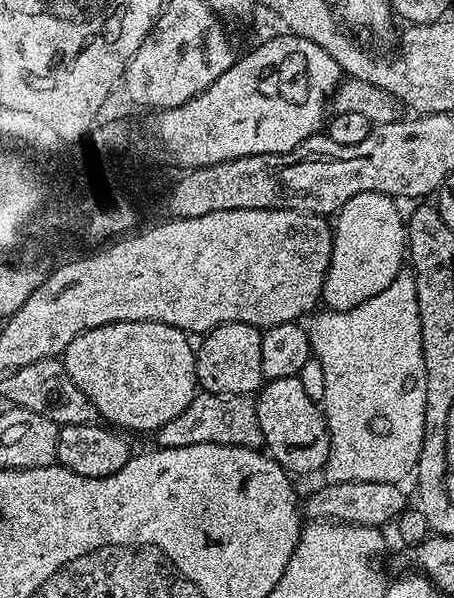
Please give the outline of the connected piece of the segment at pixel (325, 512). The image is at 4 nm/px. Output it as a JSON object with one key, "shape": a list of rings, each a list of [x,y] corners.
{"shape":[[[370,479],[369,481],[345,481],[344,483],[327,483],[322,485],[301,503],[301,511],[308,520],[330,521],[333,523],[352,523],[358,527],[386,528],[399,518],[402,511],[408,510],[409,495],[402,491],[395,481]]]}

